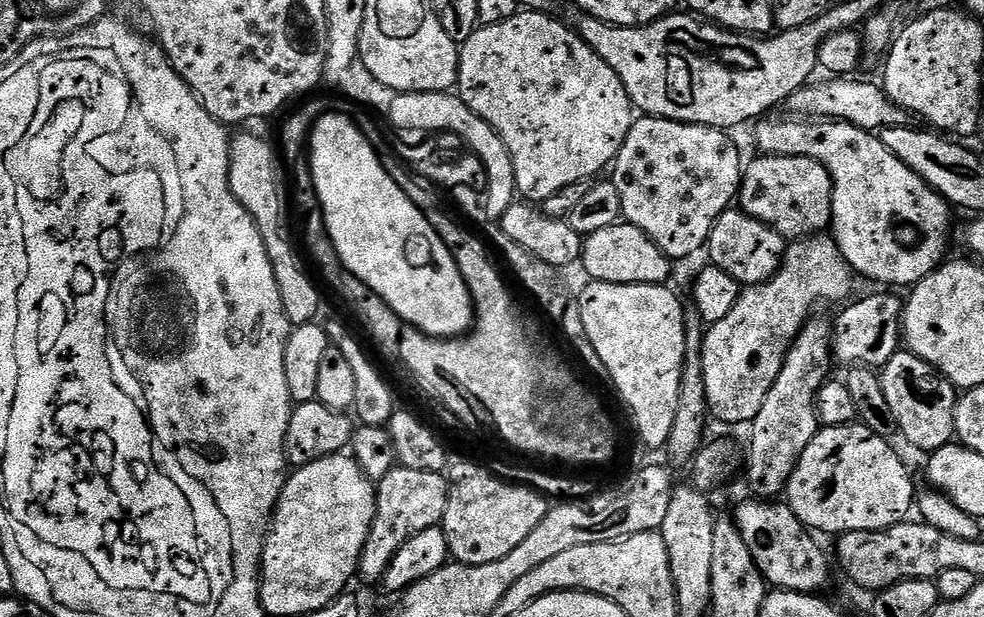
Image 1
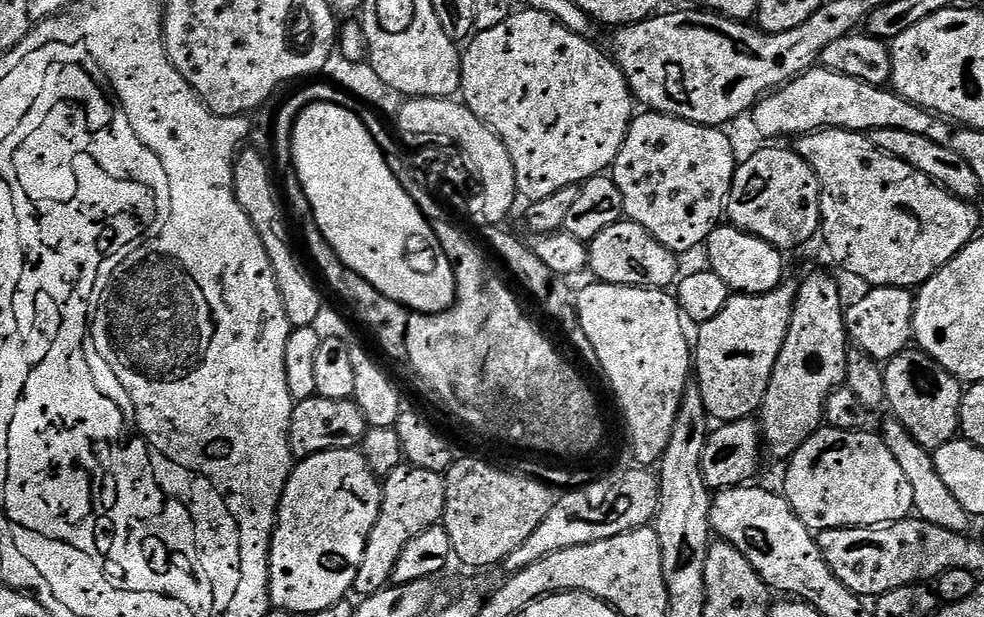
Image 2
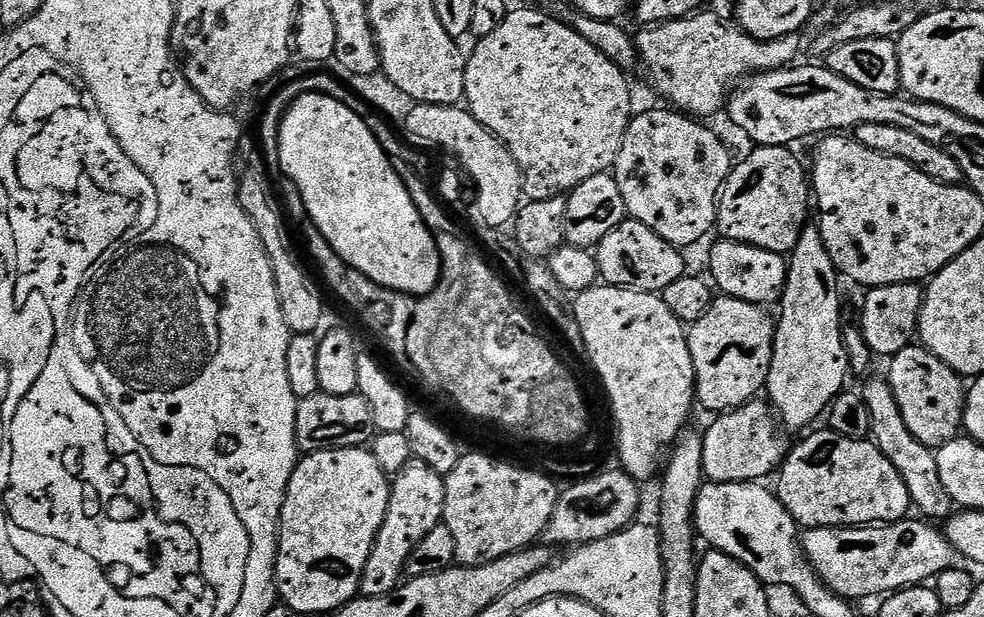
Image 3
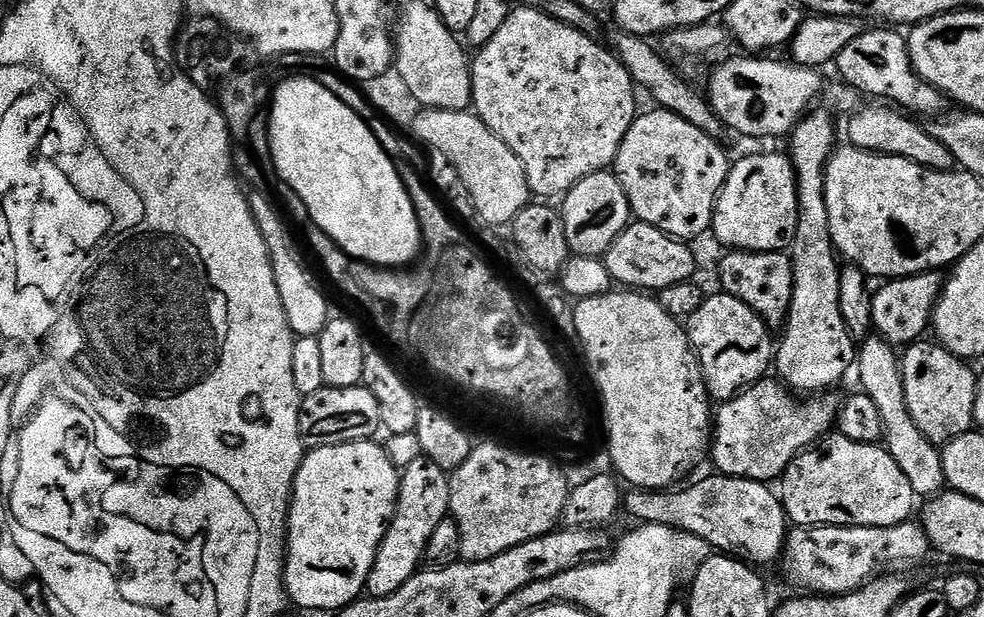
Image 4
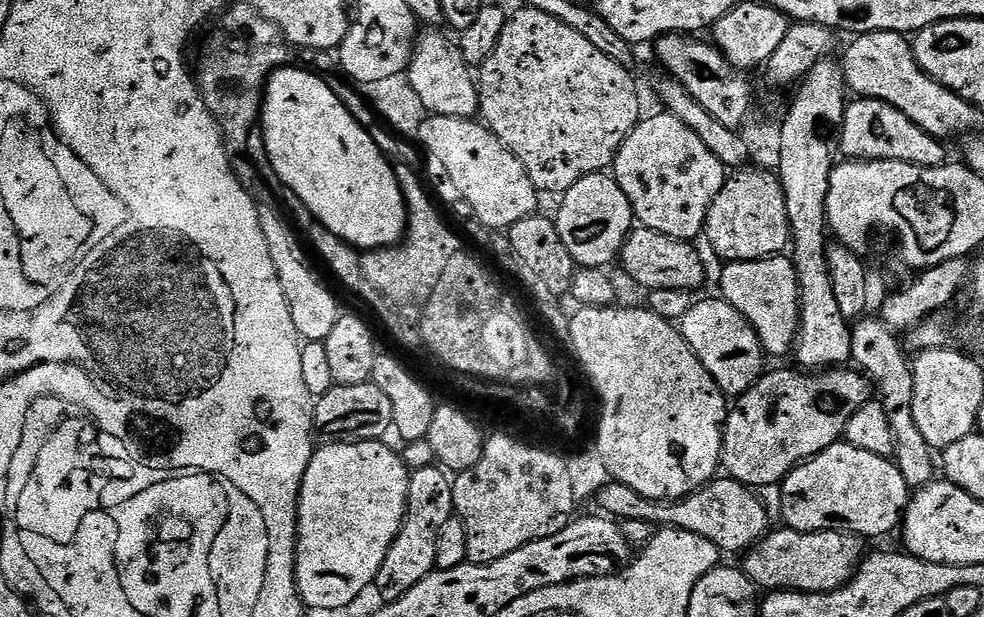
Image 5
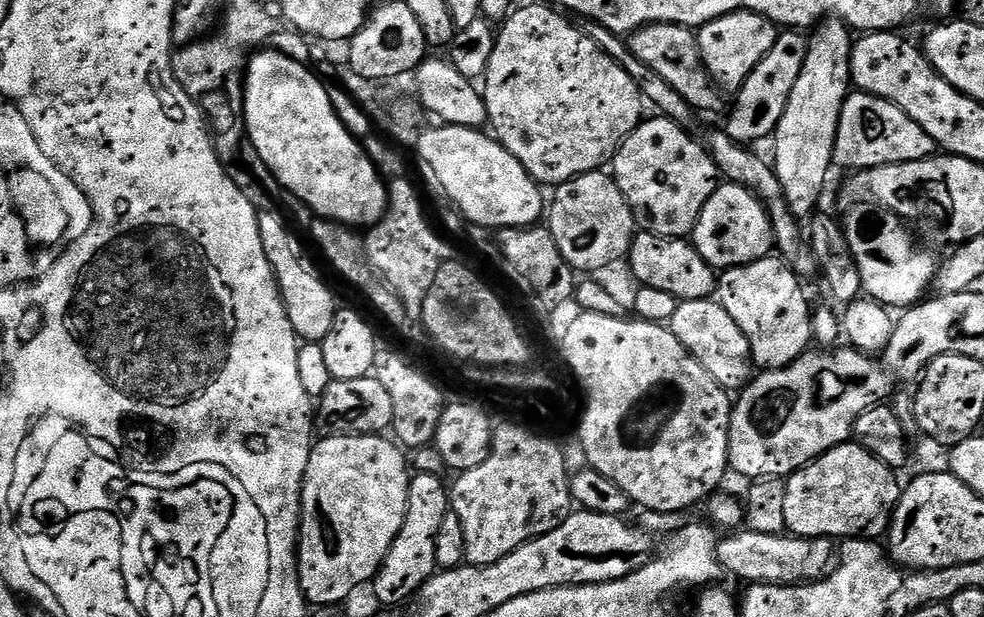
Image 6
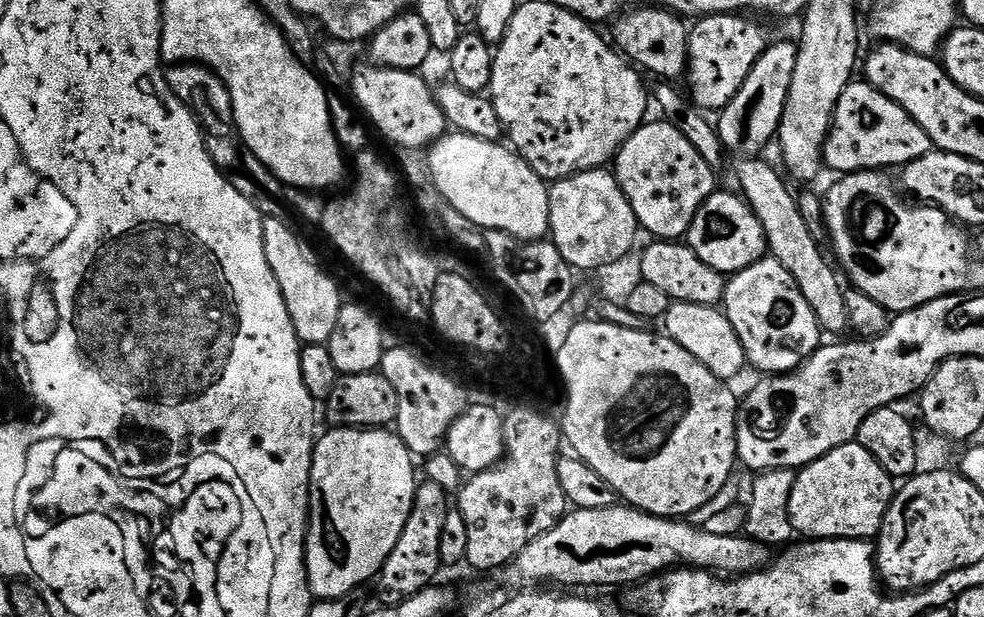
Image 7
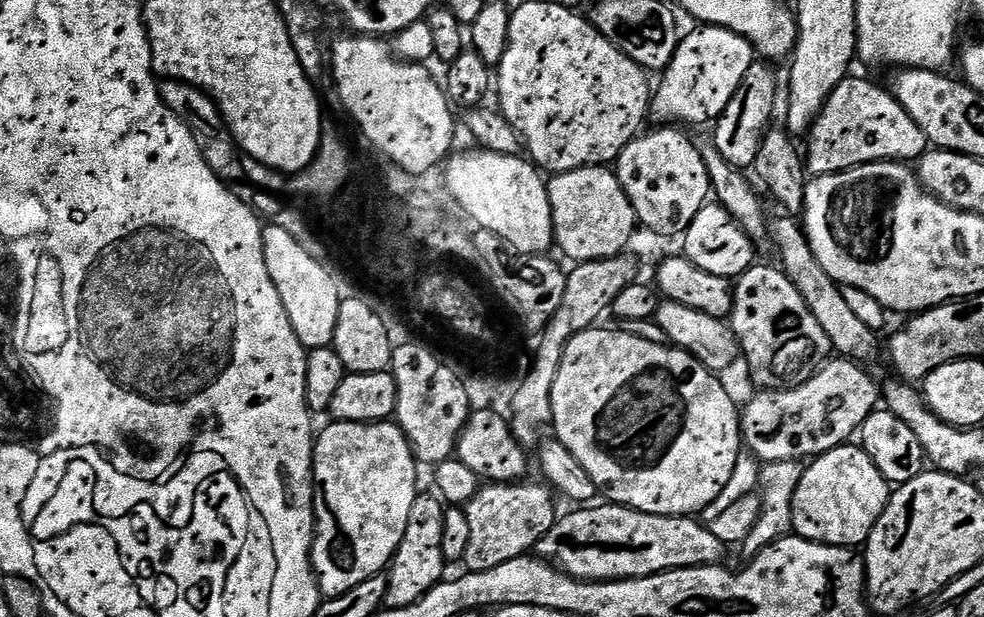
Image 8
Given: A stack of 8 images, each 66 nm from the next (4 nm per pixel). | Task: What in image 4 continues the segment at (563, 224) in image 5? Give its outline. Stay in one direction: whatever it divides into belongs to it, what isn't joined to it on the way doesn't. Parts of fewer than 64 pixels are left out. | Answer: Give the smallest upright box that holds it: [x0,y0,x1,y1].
[559,170,630,257]

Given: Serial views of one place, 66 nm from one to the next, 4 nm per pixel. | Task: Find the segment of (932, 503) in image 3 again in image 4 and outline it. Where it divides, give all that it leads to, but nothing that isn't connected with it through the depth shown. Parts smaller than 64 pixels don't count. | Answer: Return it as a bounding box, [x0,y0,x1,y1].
[854,334,945,498]

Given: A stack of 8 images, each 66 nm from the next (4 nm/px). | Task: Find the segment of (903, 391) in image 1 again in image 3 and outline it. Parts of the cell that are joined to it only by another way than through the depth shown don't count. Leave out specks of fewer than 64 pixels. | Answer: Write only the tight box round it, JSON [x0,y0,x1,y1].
[886,346,966,450]

